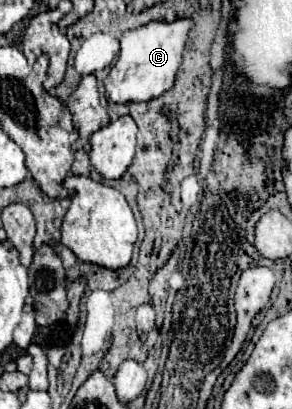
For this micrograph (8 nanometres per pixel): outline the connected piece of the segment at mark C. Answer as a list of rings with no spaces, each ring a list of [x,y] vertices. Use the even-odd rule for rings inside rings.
[[[183,17],[171,23],[167,21],[149,21],[137,29],[123,33],[121,53],[115,65],[111,67],[105,79],[107,99],[113,103],[131,103],[131,101],[151,101],[175,85],[179,65],[183,61],[183,49],[193,29],[193,19]]]

